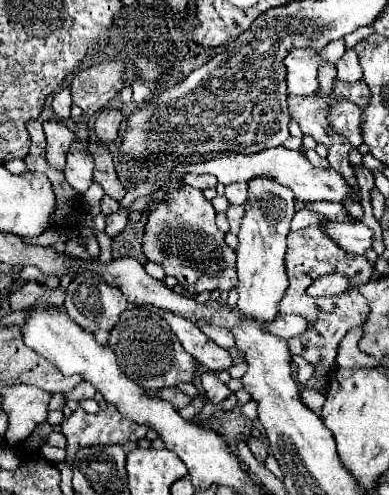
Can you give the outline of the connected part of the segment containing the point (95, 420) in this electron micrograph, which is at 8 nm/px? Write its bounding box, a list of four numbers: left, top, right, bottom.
[62,405,146,463]

